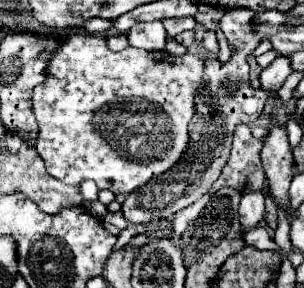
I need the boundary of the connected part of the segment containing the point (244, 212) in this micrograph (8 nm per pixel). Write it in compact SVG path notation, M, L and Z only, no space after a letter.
M261 190L245 192L239 204L239 222L245 230L255 228L265 214L265 196Z

